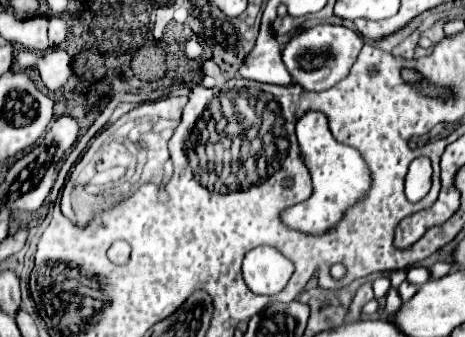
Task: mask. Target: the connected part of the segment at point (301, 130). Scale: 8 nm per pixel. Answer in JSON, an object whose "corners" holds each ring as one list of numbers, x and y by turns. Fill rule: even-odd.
{"corners":[[308,111,296,123,296,135,298,135,302,159,306,167,310,169,310,175,314,181,314,195,300,205,292,205,284,209,280,217,286,227,292,227,302,233,310,233,310,235,322,235,324,231,330,231,336,223,340,223,348,207,354,207,356,203,360,203,360,199,370,189,372,175,362,155,354,147,340,145,332,137,326,117,320,115,318,111]]}

